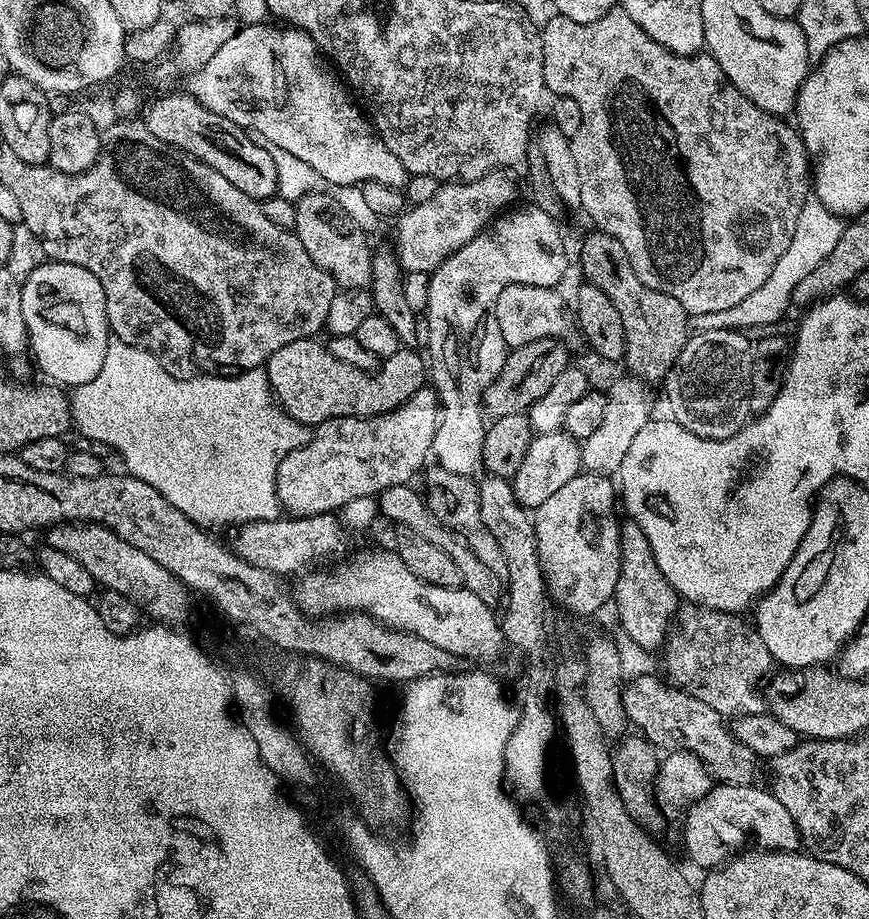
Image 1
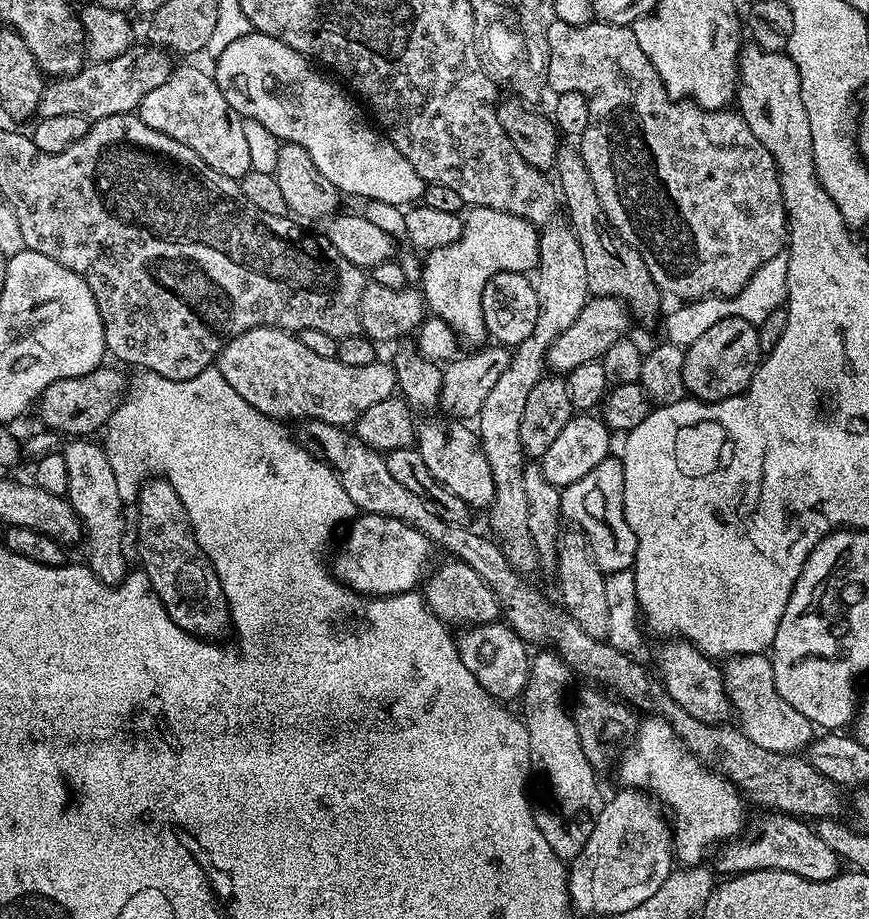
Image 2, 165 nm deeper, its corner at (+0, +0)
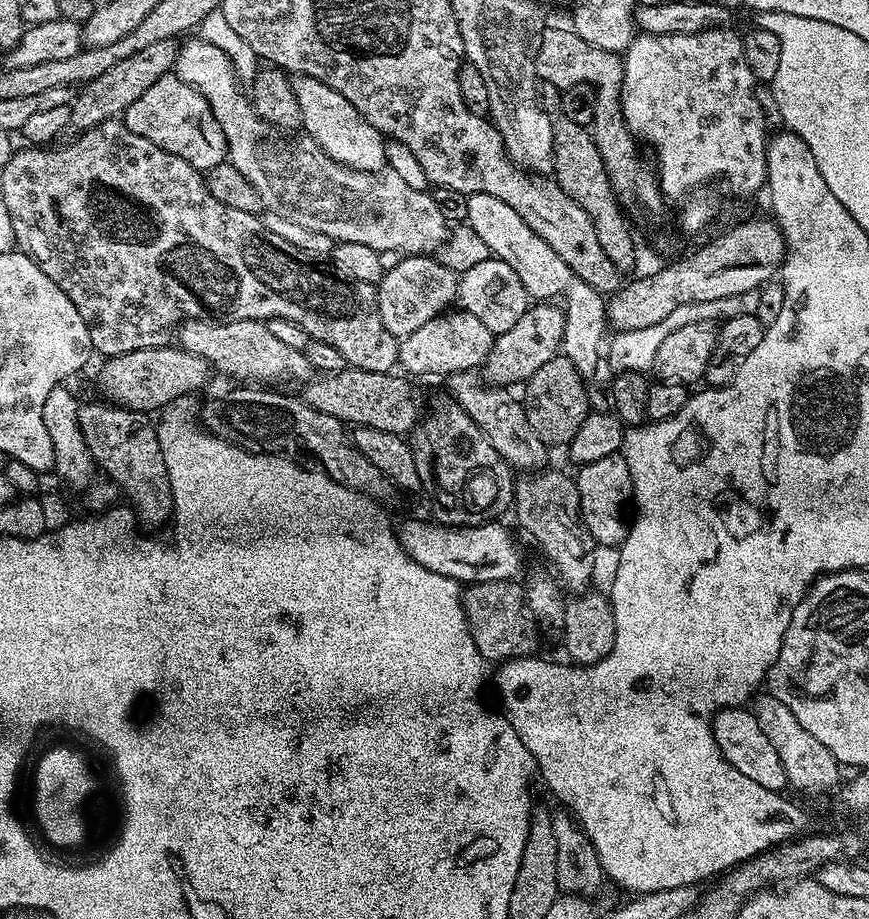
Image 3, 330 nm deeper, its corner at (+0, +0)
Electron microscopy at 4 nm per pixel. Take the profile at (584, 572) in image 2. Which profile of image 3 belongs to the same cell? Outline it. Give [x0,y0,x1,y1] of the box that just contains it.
[514,469,597,593]

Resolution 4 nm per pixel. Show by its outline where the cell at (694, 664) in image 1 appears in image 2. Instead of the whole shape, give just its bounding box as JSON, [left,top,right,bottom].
[722,653,814,756]

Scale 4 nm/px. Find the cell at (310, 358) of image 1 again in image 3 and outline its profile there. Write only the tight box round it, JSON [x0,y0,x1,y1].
[178,320,314,386]

